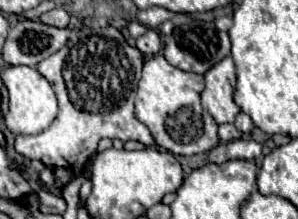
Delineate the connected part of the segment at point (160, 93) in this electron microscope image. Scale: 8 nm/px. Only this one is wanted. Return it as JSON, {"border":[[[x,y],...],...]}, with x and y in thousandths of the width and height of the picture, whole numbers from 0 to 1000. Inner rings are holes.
{"border":[[[537,242],[517,260],[490,260],[456,434],[456,543],[503,589],[523,662],[550,671],[584,708],[691,699],[738,653],[738,626],[725,553],[671,479],[678,406],[685,406],[678,342],[611,324],[570,297]]]}

